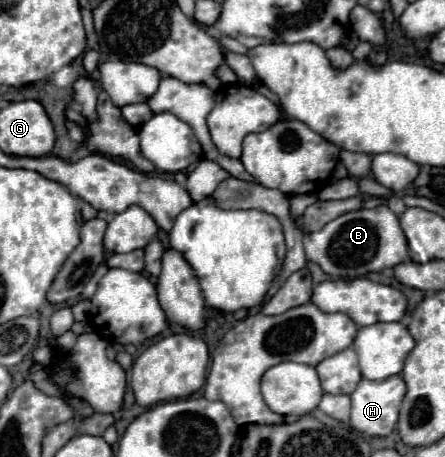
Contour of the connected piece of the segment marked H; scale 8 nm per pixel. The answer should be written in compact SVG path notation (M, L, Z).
M391 376L387 380L381 382L373 382L373 380L361 380L355 388L355 392L351 394L351 426L367 436L389 436L397 424L397 416L399 416L399 404L403 400L403 392L405 392L405 384L401 376Z

